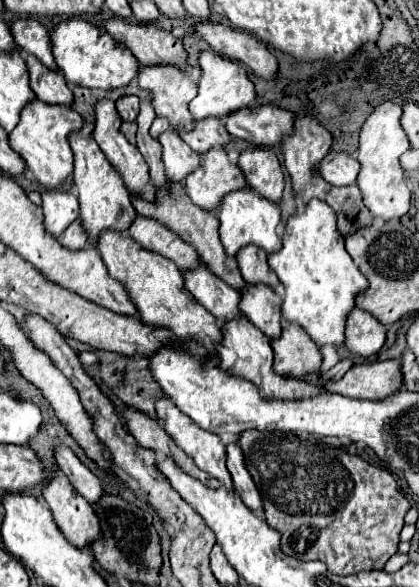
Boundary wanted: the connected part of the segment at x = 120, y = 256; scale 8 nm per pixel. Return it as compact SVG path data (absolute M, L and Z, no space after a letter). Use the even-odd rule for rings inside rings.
M112 229L100 233L96 247L108 267L108 273L112 279L120 281L134 305L140 311L140 317L144 323L154 325L154 327L168 327L176 333L176 337L180 339L194 339L200 345L204 345L208 351L216 353L214 343L220 341L220 325L216 321L216 317L212 317L186 289L184 289L184 279L180 277L180 269L176 269L176 265L172 261L168 261L166 257L152 253L148 249L144 249L140 243L132 241L132 237L128 237L126 233L116 233Z

